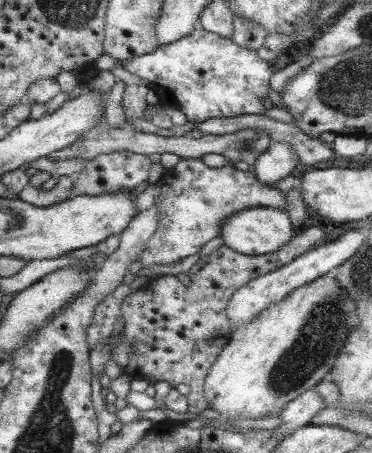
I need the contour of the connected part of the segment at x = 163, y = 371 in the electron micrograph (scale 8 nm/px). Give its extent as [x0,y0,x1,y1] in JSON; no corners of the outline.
[90,226,328,414]

